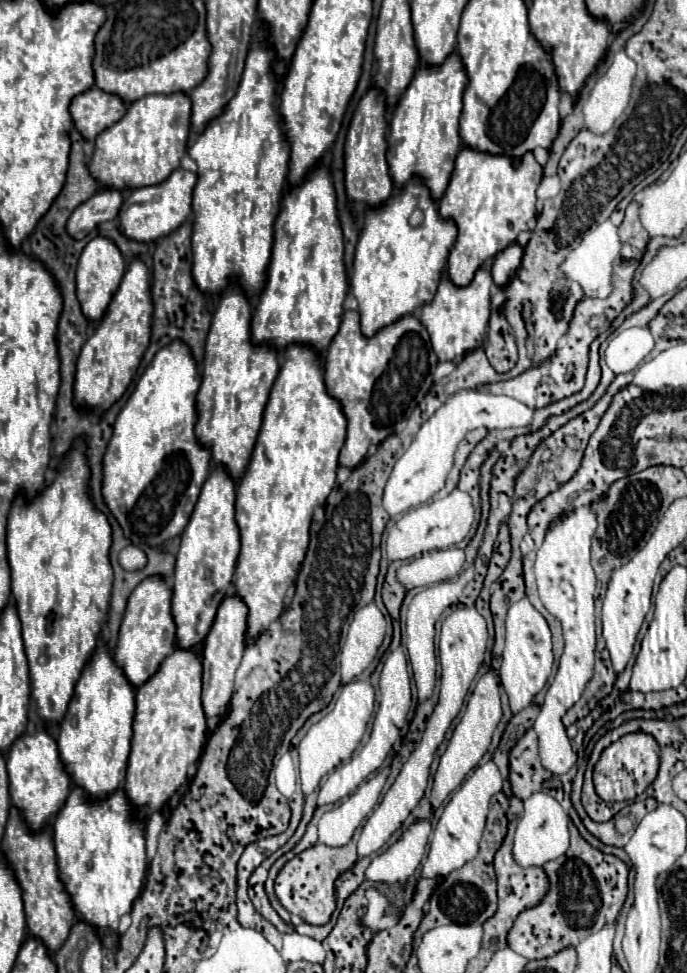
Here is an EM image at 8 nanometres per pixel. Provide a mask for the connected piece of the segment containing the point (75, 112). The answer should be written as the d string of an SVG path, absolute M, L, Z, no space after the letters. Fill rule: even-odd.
M92 87L70 103L70 113L76 129L84 135L84 139L94 141L94 137L106 127L114 125L122 119L128 105L120 95L106 93L98 87Z

